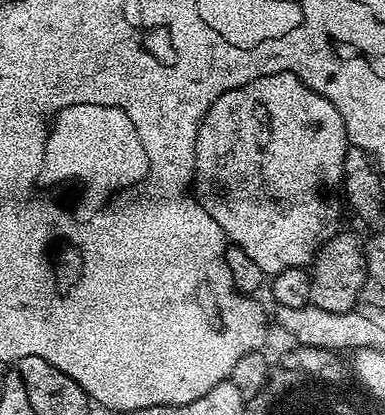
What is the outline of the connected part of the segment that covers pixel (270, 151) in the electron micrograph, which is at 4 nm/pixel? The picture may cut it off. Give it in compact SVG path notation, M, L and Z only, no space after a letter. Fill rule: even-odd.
M287 71L272 73L268 77L248 81L248 85L240 85L236 89L224 93L208 109L208 113L203 117L196 133L192 190L198 203L208 213L208 217L212 217L212 221L216 221L216 225L220 225L220 229L226 234L227 240L233 246L244 249L244 253L248 253L248 257L252 257L252 261L256 261L256 265L260 265L260 269L267 277L273 277L284 273L285 270L296 269L297 267L306 269L313 264L318 250L340 230L338 214L341 213L342 207L344 211L344 203L340 198L340 192L342 191L344 157L347 150L348 140L344 129L344 121L340 117L336 105L332 105L332 101L320 97L320 93L308 89L308 85L304 85L304 81L300 81L300 77L296 77Z

